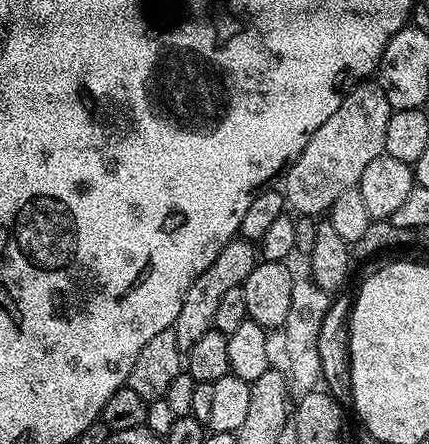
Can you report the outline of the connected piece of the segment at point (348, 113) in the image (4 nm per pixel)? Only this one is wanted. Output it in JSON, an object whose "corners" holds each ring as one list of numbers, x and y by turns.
{"corners":[[363,81,353,87,340,101,340,109,312,133,308,145,285,172,284,198,289,210,298,211,294,213,302,217,322,217,336,197,355,190,364,169,385,152,384,133,388,133,390,112,388,97,384,97,384,89,377,81]]}

